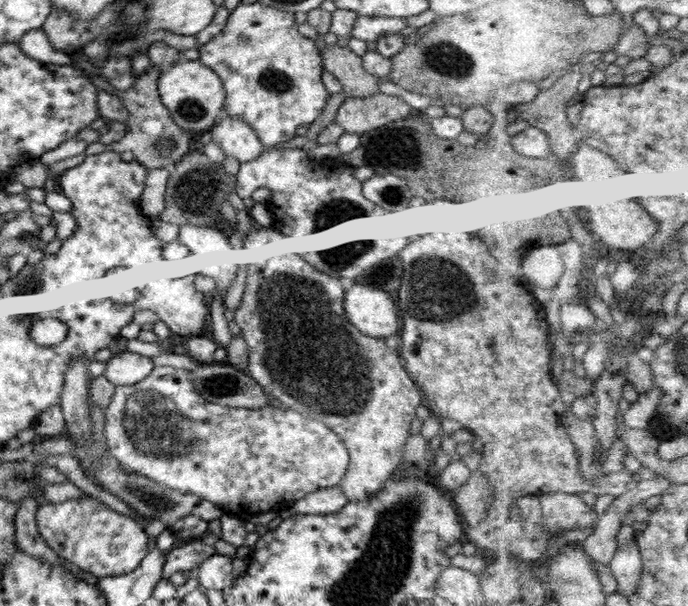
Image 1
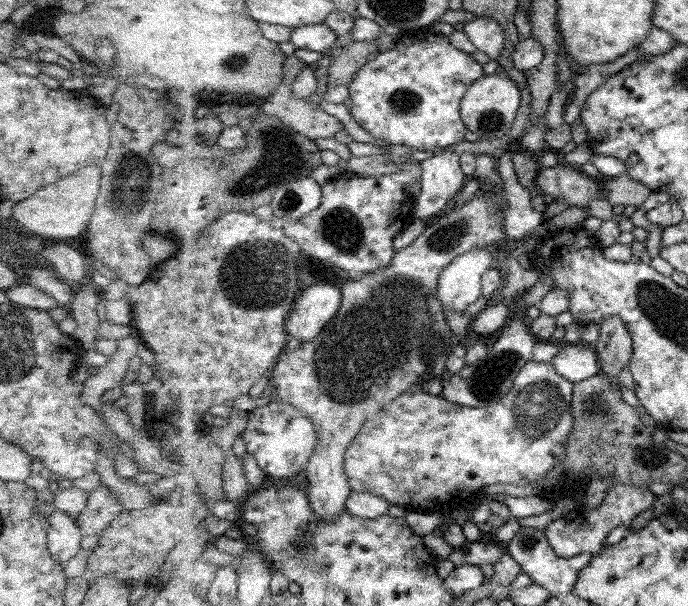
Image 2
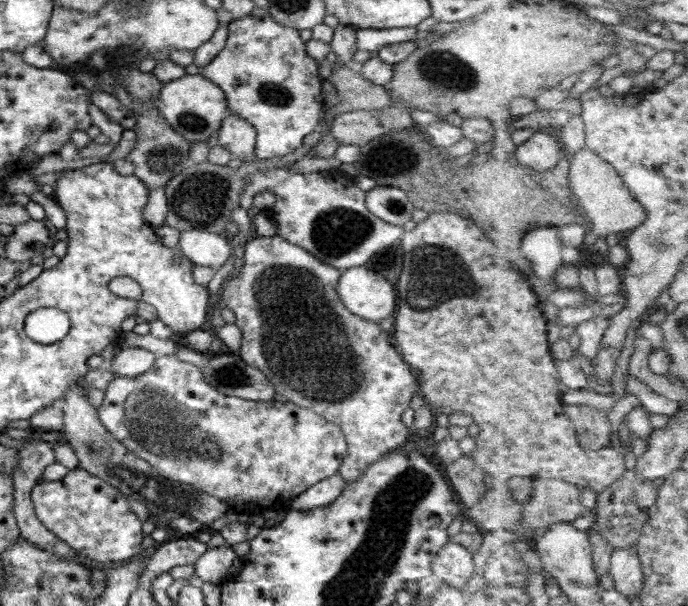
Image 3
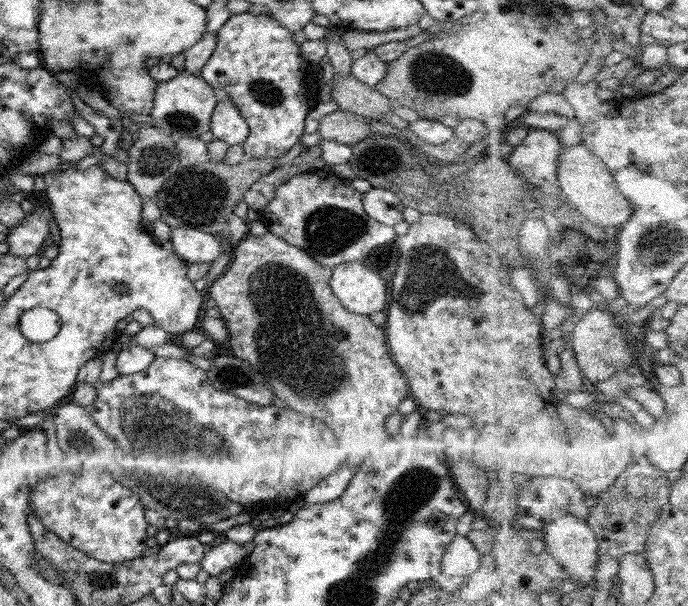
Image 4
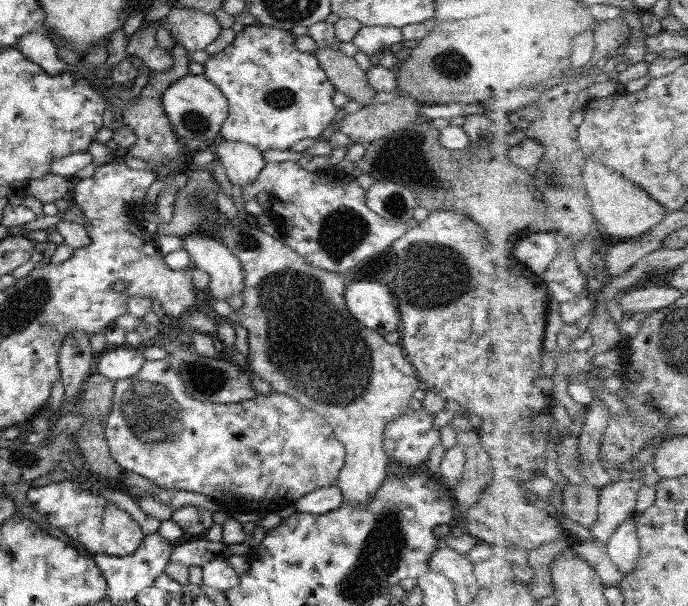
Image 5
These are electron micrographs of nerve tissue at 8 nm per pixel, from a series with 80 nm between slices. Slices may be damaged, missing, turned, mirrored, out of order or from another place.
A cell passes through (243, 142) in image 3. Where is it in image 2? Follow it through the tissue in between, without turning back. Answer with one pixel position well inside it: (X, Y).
(442, 178)

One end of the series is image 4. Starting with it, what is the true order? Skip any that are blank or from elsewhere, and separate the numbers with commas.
4, 3, 1, 5, 2

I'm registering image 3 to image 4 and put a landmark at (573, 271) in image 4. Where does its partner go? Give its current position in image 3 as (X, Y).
(580, 271)

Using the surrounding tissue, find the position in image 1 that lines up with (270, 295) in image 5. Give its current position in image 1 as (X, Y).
(272, 304)

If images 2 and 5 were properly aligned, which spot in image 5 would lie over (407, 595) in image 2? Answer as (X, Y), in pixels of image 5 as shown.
(280, 595)

